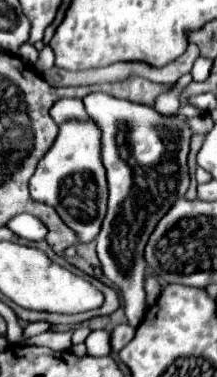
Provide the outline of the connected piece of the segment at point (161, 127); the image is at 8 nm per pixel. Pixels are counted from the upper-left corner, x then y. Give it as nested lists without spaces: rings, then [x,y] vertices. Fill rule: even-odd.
[[[93,92],[83,98],[83,104],[89,112],[89,116],[99,124],[103,132],[103,164],[107,168],[107,182],[109,182],[109,210],[103,220],[101,232],[95,238],[97,242],[97,256],[103,264],[105,276],[115,284],[115,288],[121,292],[125,300],[125,316],[133,328],[139,326],[147,302],[145,302],[145,258],[143,258],[143,248],[147,244],[149,234],[153,232],[155,224],[165,216],[165,212],[171,208],[171,204],[179,198],[185,196],[189,188],[189,166],[187,166],[187,156],[189,156],[191,130],[187,120],[191,116],[197,116],[199,110],[193,106],[181,106],[177,114],[173,116],[163,116],[155,108],[145,106],[145,104],[135,104],[129,100],[121,100],[103,92]]]

